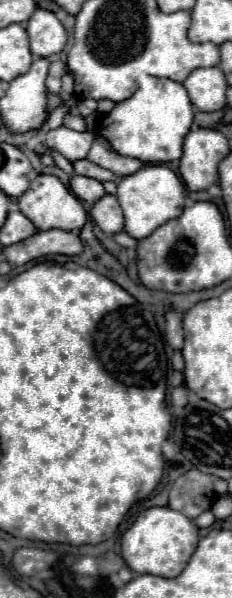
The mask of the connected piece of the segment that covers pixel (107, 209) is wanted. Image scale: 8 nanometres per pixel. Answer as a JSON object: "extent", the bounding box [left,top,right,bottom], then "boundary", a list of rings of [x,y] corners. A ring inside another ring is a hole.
{"extent":[90,194,124,234],"boundary":[[[104,194],[90,210],[90,216],[94,218],[94,222],[106,232],[106,234],[114,234],[120,232],[124,226],[124,216],[120,210],[120,204],[114,196]]]}

